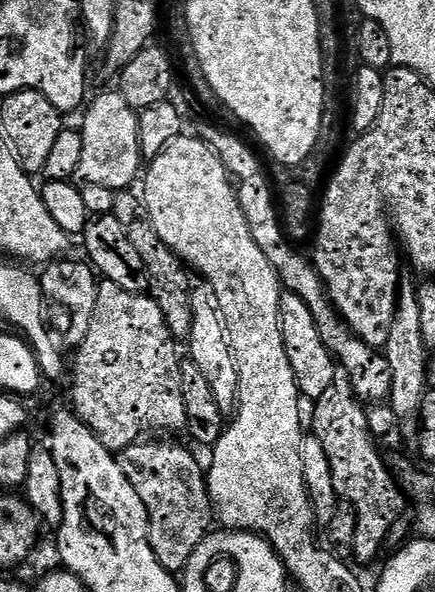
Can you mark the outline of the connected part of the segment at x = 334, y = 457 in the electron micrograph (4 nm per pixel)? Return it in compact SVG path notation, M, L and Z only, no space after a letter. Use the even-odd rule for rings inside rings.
M345 373L335 374L332 385L328 385L328 390L320 398L313 400L312 407L314 407L312 434L318 438L320 445L324 445L324 453L328 453L328 465L332 465L332 485L336 485L336 493L339 497L346 501L352 501L356 512L358 524L352 552L352 559L355 559L353 562L355 564L370 563L381 553L382 546L387 546L391 529L403 518L402 488L398 486L398 481L394 478L387 460L385 458L382 460L382 455L378 452L376 445L378 443L370 432L366 415L367 408L364 406L363 400L354 394L354 387Z

